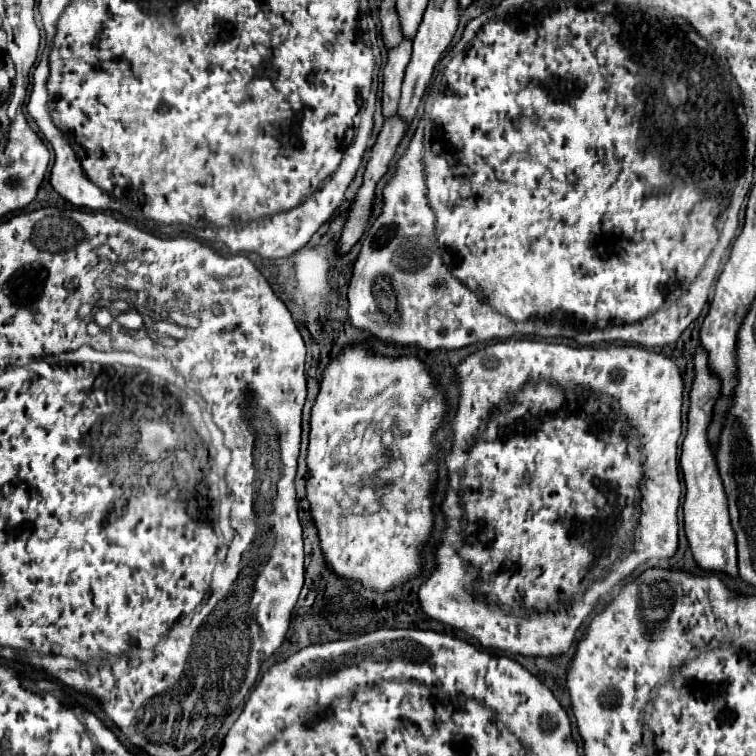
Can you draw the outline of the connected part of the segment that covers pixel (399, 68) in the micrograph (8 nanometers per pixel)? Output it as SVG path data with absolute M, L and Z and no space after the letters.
M411 41L403 43L397 47L397 51L389 51L387 65L383 69L383 117L391 119L397 113L397 103L399 103L399 93L401 93L401 81L405 67L409 63L411 55Z

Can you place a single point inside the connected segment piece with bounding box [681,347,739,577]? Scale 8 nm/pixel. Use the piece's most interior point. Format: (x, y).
(711, 539)

